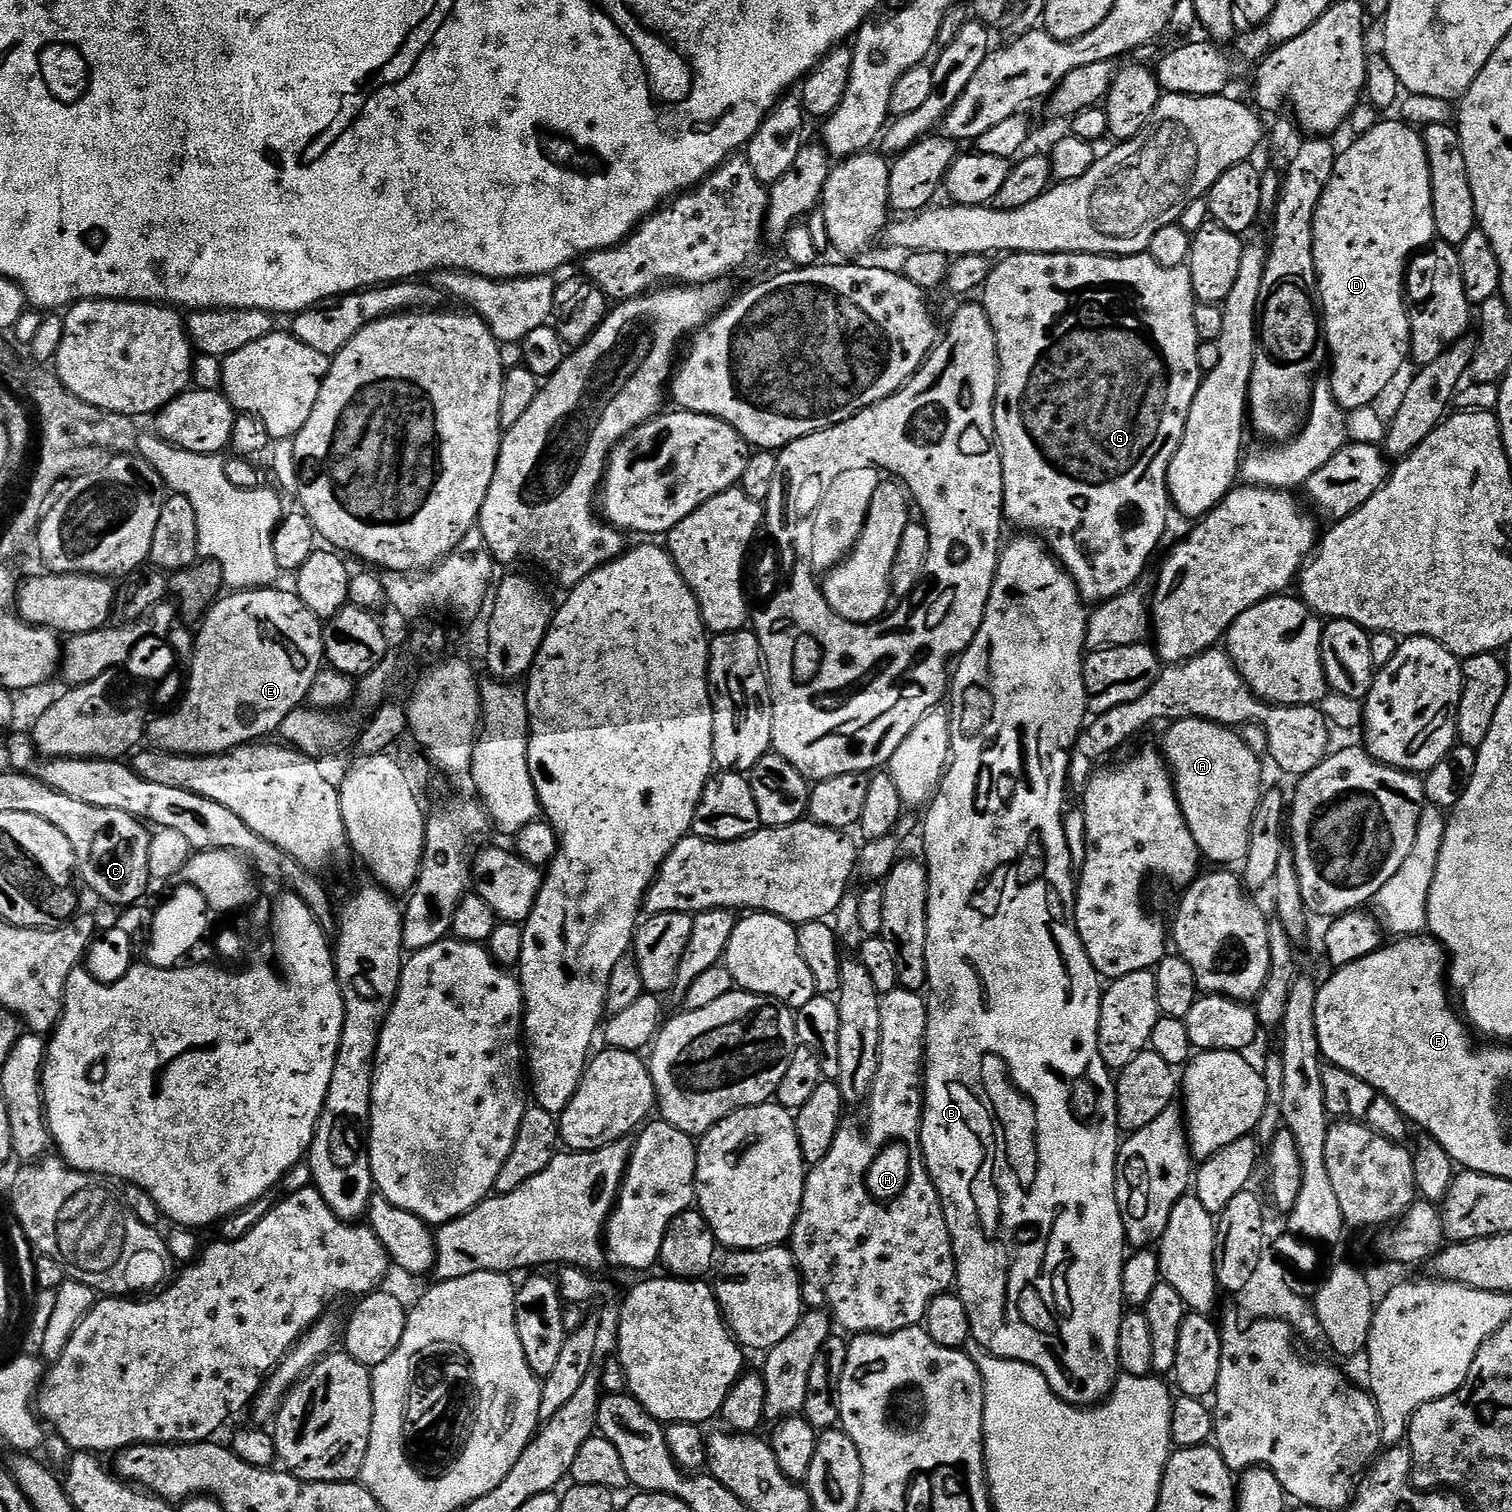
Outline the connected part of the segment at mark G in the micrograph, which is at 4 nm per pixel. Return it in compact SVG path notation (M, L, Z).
M1014 252L1014 253L1011 253L1011 254L1008 254L1008 255L1005 255L1005 256L1004 256L1004 257L1003 257L1003 259L1001 259L1001 260L1004 260L1004 261L1002 261L1002 262L1001 262L1001 264L999 264L999 263L997 263L997 264L996 264L996 265L995 265L995 267L993 267L993 270L992 270L992 272L991 272L991 273L990 273L990 275L989 275L989 276L988 276L988 281L987 281L987 282L986 282L986 283L985 283L985 284L984 284L984 286L983 286L983 289L982 289L982 295L984 295L984 297L982 297L982 303L983 303L983 305L984 305L984 311L985 311L985 312L987 312L987 314L988 314L988 321L989 321L989 322L991 322L991 323L992 323L992 329L993 329L993 330L994 330L994 334L995 334L995 335L996 335L996 353L997 353L997 354L999 354L999 356L1000 356L1000 382L999 382L999 384L997 384L997 386L996 386L996 438L997 438L997 441L998 441L998 447L999 447L999 450L1000 450L1000 461L1001 461L1001 462L1002 462L1002 466L1003 466L1003 467L1004 467L1004 518L1005 518L1005 521L1007 521L1007 523L1008 523L1008 524L1009 524L1009 525L1011 525L1011 524L1013 524L1013 526L1014 526L1014 527L1016 527L1016 528L1020 528L1020 529L1016 529L1016 530L1023 530L1023 531L1024 531L1024 532L1025 532L1025 533L1028 533L1028 534L1035 534L1035 535L1036 535L1036 536L1037 536L1037 537L1040 537L1040 536L1045 536L1045 538L1046 538L1046 539L1048 539L1048 541L1046 541L1046 544L1047 544L1047 547L1048 547L1048 548L1049 548L1049 549L1050 549L1050 551L1051 551L1051 553L1052 553L1052 555L1053 555L1053 556L1055 556L1055 557L1056 557L1056 559L1057 559L1057 560L1059 560L1059 561L1060 561L1060 563L1061 563L1061 564L1063 564L1063 565L1064 565L1064 568L1065 568L1065 569L1066 569L1066 570L1067 570L1067 572L1068 572L1068 573L1070 573L1070 574L1071 574L1071 576L1072 576L1072 580L1073 580L1073 582L1074 582L1074 583L1075 583L1075 584L1076 584L1076 585L1077 585L1077 586L1078 586L1078 590L1079 590L1079 591L1080 591L1080 595L1081 595L1081 596L1083 596L1083 597L1084 597L1084 599L1085 599L1085 601L1088 601L1088 602L1093 602L1093 601L1092 601L1092 600L1096 600L1096 601L1095 601L1095 602L1103 602L1103 601L1106 601L1106 600L1112 600L1112 599L1113 599L1113 598L1114 598L1114 597L1116 597L1116 596L1121 596L1121 594L1122 594L1122 593L1123 593L1123 592L1126 592L1126 591L1128 591L1128 589L1130 589L1130 588L1135 588L1135 587L1137 587L1137 585L1139 585L1139 584L1140 584L1140 583L1141 583L1141 582L1140 582L1140 581L1139 581L1139 580L1140 580L1140 575L1142 575L1142 574L1143 574L1143 572L1144 572L1144 567L1146 567L1146 566L1147 566L1147 564L1148 564L1148 559L1150 559L1150 558L1151 558L1151 556L1152 556L1152 551L1154 551L1154 550L1155 550L1155 548L1156 548L1156 547L1158 547L1158 546L1159 546L1159 544L1160 544L1160 539L1162 539L1162 538L1163 538L1163 536L1164 536L1164 531L1166 531L1166 530L1167 530L1167 528L1168 528L1168 510L1169 510L1169 511L1170 511L1170 499L1169 499L1169 493L1168 493L1168 471L1169 471L1169 470L1170 470L1170 466L1171 466L1171 462L1172 462L1172 460L1173 460L1173 459L1174 459L1174 458L1175 458L1175 454L1176 454L1176 452L1177 452L1177 451L1178 451L1178 450L1179 450L1179 446L1180 446L1180 443L1181 443L1181 442L1183 442L1183 436L1184 436L1184 431L1185 431L1185 430L1186 430L1186 426L1187 426L1187 418L1188 418L1188 415L1189 415L1189 414L1190 414L1190 410L1191 410L1191 404L1192 404L1192 403L1193 403L1193 402L1194 402L1194 400L1195 400L1195 395L1196 395L1196 394L1198 394L1198 390L1199 390L1199 388L1200 388L1200 383L1201 383L1201 379L1202 379L1202 373L1201 373L1201 371L1200 371L1200 363L1199 363L1199 362L1198 362L1198 350L1199 350L1199 349L1200 349L1200 345L1201 345L1201 343L1202 343L1202 341L1201 341L1201 338L1200 338L1200 335L1199 335L1199 334L1198 334L1198 330L1197 330L1197 329L1196 329L1196 305L1197 305L1197 303L1198 303L1198 301L1197 301L1197 299L1196 299L1196 295L1195 295L1195 294L1194 294L1194 290L1193 290L1193 289L1192 289L1192 270L1191 270L1191 267L1188 267L1188 266L1181 266L1181 267L1179 267L1179 268L1167 268L1167 267L1166 267L1166 266L1162 266L1162 265L1161 265L1161 264L1160 264L1160 263L1158 263L1158 262L1157 262L1157 261L1156 261L1156 260L1155 260L1155 258L1154 258L1154 257L1153 257L1153 256L1151 256L1151 254L1137 254L1137 255L1135 255L1135 256L1106 256L1106 255L1103 255L1103 254L1093 254L1093 253L1091 253L1091 252L1069 252L1069 253L1066 253L1066 252Z

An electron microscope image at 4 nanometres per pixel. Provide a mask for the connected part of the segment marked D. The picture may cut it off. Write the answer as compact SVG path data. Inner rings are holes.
M1381 119L1369 132L1363 133L1348 149L1339 153L1336 162L1336 172L1326 186L1312 223L1314 230L1314 258L1316 259L1316 283L1318 285L1318 304L1322 309L1322 336L1326 348L1332 351L1332 381L1330 387L1341 408L1349 413L1362 408L1371 408L1375 400L1392 384L1392 379L1400 372L1404 363L1409 363L1412 347L1412 322L1410 308L1406 303L1406 269L1409 267L1412 255L1419 248L1427 249L1437 239L1436 223L1434 222L1434 206L1432 205L1432 170L1428 161L1428 150L1424 145L1424 137L1411 124L1405 124L1403 119Z

